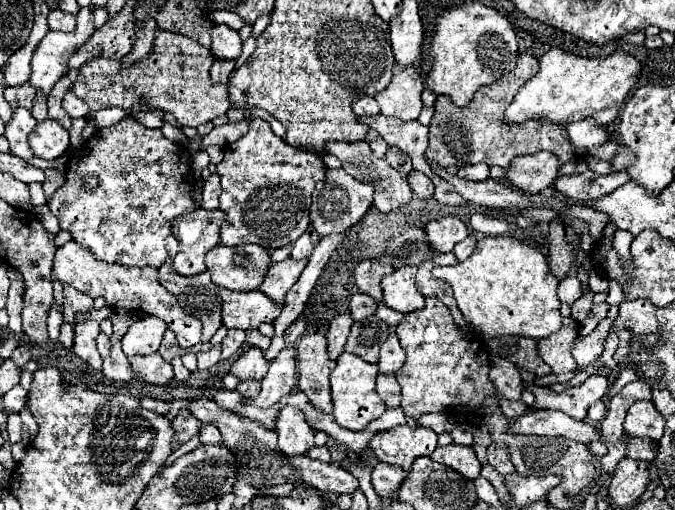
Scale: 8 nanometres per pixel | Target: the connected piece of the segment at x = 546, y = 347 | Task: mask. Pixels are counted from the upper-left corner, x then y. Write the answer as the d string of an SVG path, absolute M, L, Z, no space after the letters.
M563 318L563 326L559 332L537 342L539 356L551 366L555 374L577 370L577 364L571 354L577 336L579 336L579 324L573 318Z

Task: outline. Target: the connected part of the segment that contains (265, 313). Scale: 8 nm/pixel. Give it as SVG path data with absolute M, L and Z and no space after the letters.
M221 288L223 300L223 326L227 328L243 328L255 330L265 322L273 322L279 314L283 304L271 300L263 292L233 292Z

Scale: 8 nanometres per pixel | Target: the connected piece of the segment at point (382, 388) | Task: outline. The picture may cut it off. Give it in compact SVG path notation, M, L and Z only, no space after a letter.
M379 374L377 376L377 394L381 396L381 400L387 408L397 408L401 404L399 390L401 388L399 388L395 376L389 376L389 374Z

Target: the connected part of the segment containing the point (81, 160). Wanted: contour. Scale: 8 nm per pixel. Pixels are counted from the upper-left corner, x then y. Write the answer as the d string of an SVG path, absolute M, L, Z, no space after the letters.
M125 116L121 122L97 130L71 156L65 184L49 198L47 204L59 218L61 228L69 230L73 234L73 240L89 248L97 260L119 262L123 266L159 268L179 250L177 240L171 234L175 218L195 210L189 160L189 150L181 144L169 142L159 128L145 128L135 118Z

